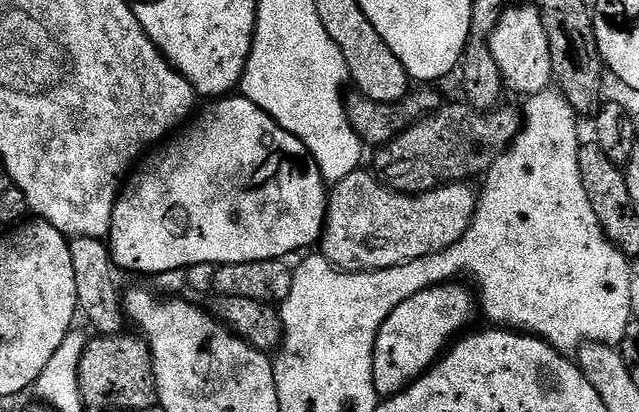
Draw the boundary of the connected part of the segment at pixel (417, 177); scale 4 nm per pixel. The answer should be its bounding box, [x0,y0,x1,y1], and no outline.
[386,103,524,194]

